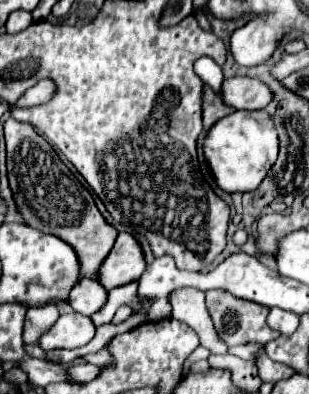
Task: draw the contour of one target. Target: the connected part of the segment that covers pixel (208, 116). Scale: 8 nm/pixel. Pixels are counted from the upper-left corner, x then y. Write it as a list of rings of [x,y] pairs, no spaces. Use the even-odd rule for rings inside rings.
[[[204,85],[202,109],[204,109],[204,127],[206,127],[206,131],[210,131],[210,127],[216,121],[220,121],[222,117],[234,113],[234,107],[226,107],[226,103],[222,103],[222,99],[208,85]],[[216,101],[218,101],[218,105],[216,105]]]

